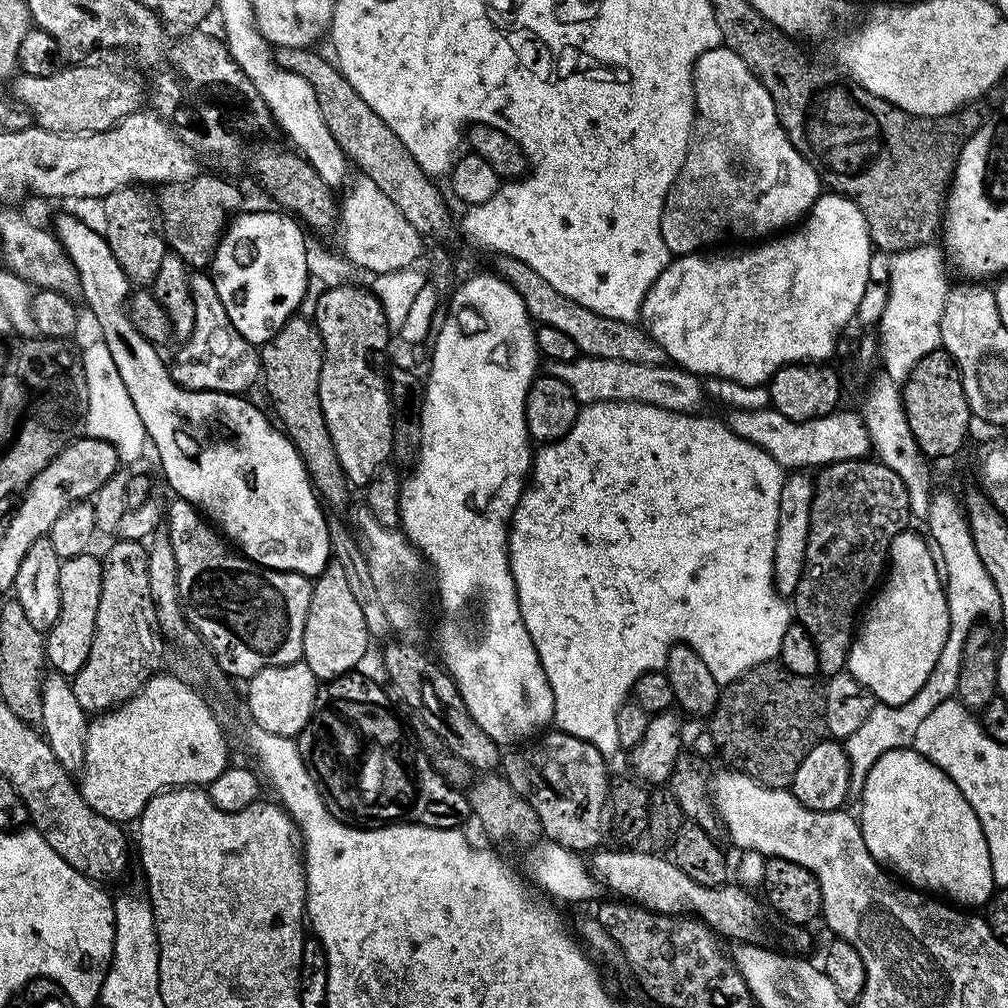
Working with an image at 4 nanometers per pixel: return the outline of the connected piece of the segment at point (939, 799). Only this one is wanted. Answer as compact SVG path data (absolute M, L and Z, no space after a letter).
M915 748L890 750L876 759L874 766L870 766L870 774L866 774L858 807L866 850L870 850L872 857L895 873L905 885L928 894L939 894L960 906L984 906L992 899L998 885L992 876L990 850L986 846L986 834L982 834L978 814L974 814L970 802L966 802L962 790L954 786L952 779Z

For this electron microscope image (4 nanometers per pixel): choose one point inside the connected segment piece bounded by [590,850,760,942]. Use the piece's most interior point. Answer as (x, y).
(654, 882)

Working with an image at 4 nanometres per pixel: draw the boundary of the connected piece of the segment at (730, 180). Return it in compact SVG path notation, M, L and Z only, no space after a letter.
M721 46L706 50L692 68L692 92L696 96L692 141L688 143L680 177L666 194L660 223L662 242L666 242L669 253L676 258L690 256L711 249L708 247L715 240L724 240L727 236L768 238L803 221L822 195L820 175L790 142L766 86L762 86L750 66L746 66L732 48Z

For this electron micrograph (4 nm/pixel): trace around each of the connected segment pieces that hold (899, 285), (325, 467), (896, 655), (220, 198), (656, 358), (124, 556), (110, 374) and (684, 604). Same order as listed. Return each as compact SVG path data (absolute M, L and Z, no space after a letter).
M924 245L910 252L899 253L898 260L900 262L891 261L888 265L887 302L876 326L876 336L883 373L900 386L909 376L910 370L926 354L935 352L942 346L942 312L948 301L950 284L948 285L948 264L939 247Z
M297 314L266 343L259 345L262 385L272 399L279 425L295 445L308 467L308 477L319 497L329 509L338 510L348 500L350 485L344 476L342 462L338 462L338 450L334 450L334 438L326 430L326 418L322 414L322 402L318 398L318 382L322 374L324 343L322 334L309 317Z
M902 531L898 534L898 538L894 538L888 551L886 579L875 593L874 599L867 605L868 617L865 620L863 617L862 627L855 633L852 649L848 655L846 670L858 683L866 686L866 690L870 690L882 704L901 704L914 698L914 694L922 690L922 682L930 678L930 670L934 670L934 662L938 662L942 646L946 646L950 626L946 584L938 574L938 570L934 570L932 548L923 535L920 537L918 533L912 531Z
M197 174L192 180L165 184L159 189L158 212L162 217L164 241L171 251L177 252L192 270L204 270L216 257L216 247L230 218L241 211L240 192L220 176Z
M500 256L497 259L495 271L504 277L507 284L512 284L514 290L528 307L528 314L537 325L554 326L554 330L562 330L578 346L578 350L585 356L594 358L614 358L622 362L638 362L639 364L662 364L666 357L662 346L648 337L647 332L639 323L627 324L618 318L606 318L602 314L594 314L594 310L586 310L578 302L558 294L542 274L530 270L526 262L515 260L512 256Z
M113 539L108 553L102 556L102 599L98 602L98 622L94 626L94 642L90 645L90 658L86 666L71 677L74 698L89 714L99 714L117 708L140 691L149 678L157 671L160 655L164 652L165 637L162 635L156 617L155 602L151 598L149 571L147 569L148 550L139 540Z
M93 340L93 344L86 345L82 351L88 387L88 413L84 416L83 427L87 435L110 442L125 465L132 464L143 458L144 444L146 448L142 418L138 418L138 410L134 410L130 394L126 394L126 386L122 386L122 378L114 367L114 358L110 358L110 350L106 350L103 340Z
M594 402L593 404L583 405L571 430L561 440L556 440L553 444L543 445L535 453L530 479L527 481L524 493L520 495L520 501L514 510L512 523L508 529L508 561L510 562L510 570L516 587L520 617L534 642L534 650L542 662L542 670L546 674L548 685L553 694L555 727L566 734L574 734L574 738L582 738L586 742L590 742L606 758L612 758L612 755L618 752L620 748L614 718L618 718L618 710L621 704L625 703L627 696L624 695L627 692L629 695L635 689L636 680L642 678L642 674L661 671L668 660L668 652L673 646L684 644L687 648L693 648L702 658L702 662L706 662L706 666L710 666L710 674L714 674L716 681L721 686L725 686L738 679L740 675L749 671L752 667L756 667L760 663L775 661L780 655L783 635L786 633L789 624L793 623L794 620L794 612L789 601L776 591L776 583L774 582L774 538L778 534L778 497L782 494L782 486L786 475L785 469L781 468L778 462L774 462L774 458L770 458L770 454L766 454L766 450L738 438L738 434L731 432L723 419L715 420L712 416L700 415L690 412L662 410L658 406L650 406L642 402Z

